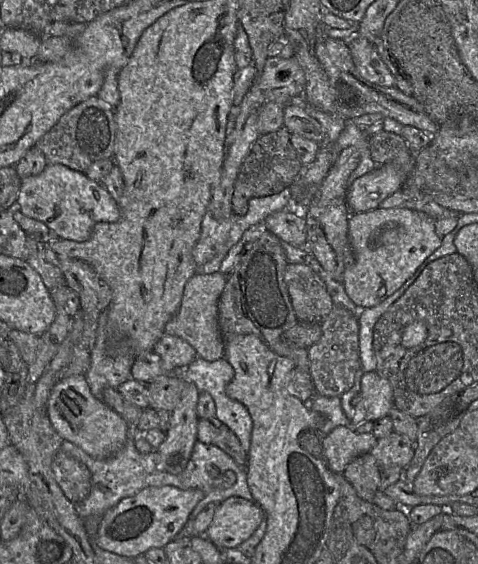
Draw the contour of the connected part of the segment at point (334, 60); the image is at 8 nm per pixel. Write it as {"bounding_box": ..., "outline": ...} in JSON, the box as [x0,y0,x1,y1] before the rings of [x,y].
{"bounding_box":[315,22,440,136],"outline":[[[320,22],[317,29],[315,54],[328,77],[330,90],[340,116],[345,119],[354,119],[365,114],[379,113],[384,118],[391,118],[403,125],[416,127],[432,136],[438,132],[440,125],[429,117],[416,98],[403,93],[397,87],[385,87],[365,80],[353,64],[348,41],[326,38],[323,27],[324,24]]]}

